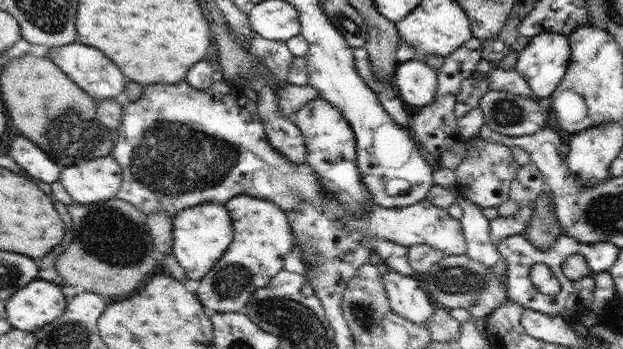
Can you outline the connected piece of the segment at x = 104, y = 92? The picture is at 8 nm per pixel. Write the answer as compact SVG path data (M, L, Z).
M77 40L64 46L49 48L46 56L60 67L82 90L85 90L96 101L105 98L122 98L126 86L124 74L108 60L100 50L92 46L84 46Z

